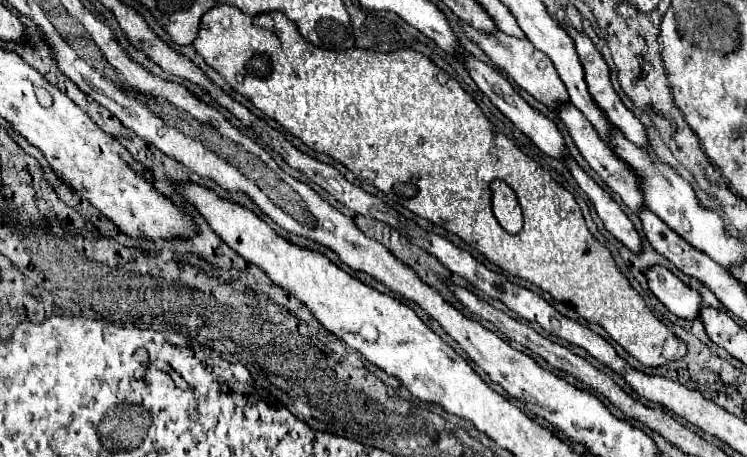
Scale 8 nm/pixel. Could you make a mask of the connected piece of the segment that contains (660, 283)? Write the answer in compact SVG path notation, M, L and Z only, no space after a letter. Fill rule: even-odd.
M654 266L652 270L646 272L646 278L648 278L648 288L672 314L684 320L700 318L700 310L704 306L700 292L686 286L668 268Z

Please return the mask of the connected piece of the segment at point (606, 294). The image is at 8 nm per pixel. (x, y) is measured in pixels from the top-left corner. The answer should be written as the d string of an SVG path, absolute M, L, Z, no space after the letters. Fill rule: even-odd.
M220 4L206 12L194 48L232 88L250 98L256 108L280 122L308 148L332 156L356 176L368 178L388 200L460 236L510 276L536 284L558 302L572 304L584 320L600 324L612 340L644 366L664 364L662 346L672 330L652 314L642 296L630 286L610 250L588 232L574 196L536 160L522 154L510 138L498 134L474 98L428 56L416 50L384 54L362 48L344 52L316 48L304 40L298 26L282 12L248 16L232 4ZM496 178L504 180L516 192L522 206L524 228L518 234L508 234L492 216L490 182Z

